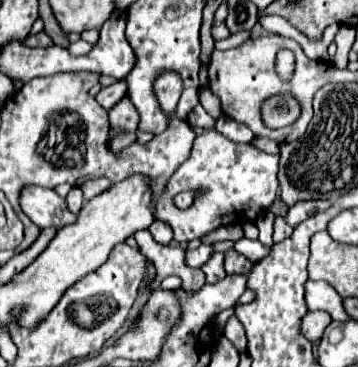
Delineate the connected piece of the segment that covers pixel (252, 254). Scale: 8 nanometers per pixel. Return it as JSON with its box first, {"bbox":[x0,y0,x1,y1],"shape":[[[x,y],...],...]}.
{"bbox":[233,238,271,263],"shape":[[[241,238],[238,241],[235,241],[235,245],[233,245],[233,249],[237,251],[237,253],[241,253],[241,255],[245,255],[249,261],[253,261],[253,263],[257,263],[257,261],[261,261],[269,253],[271,248],[259,245],[259,241],[250,240],[247,238]]]}

